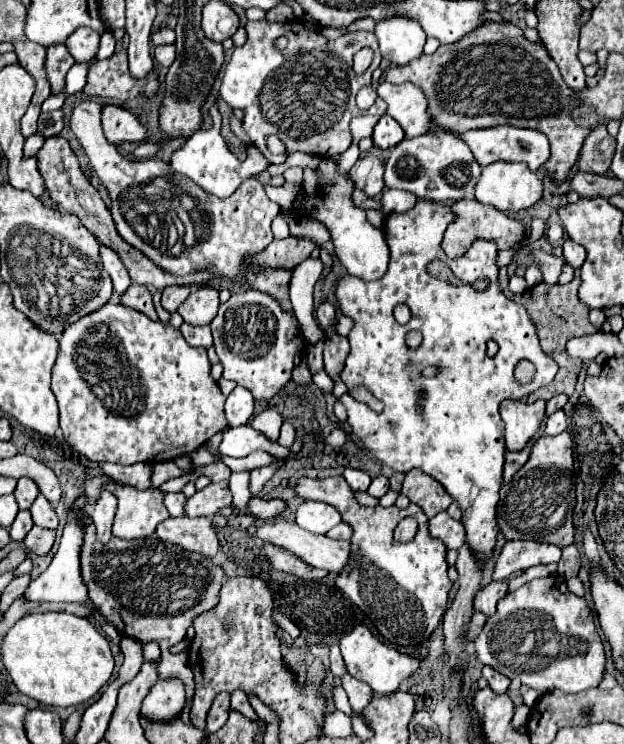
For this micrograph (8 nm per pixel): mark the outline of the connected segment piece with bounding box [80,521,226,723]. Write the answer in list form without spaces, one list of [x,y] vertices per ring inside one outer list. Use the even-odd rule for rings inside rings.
[[[88,521],[84,545],[80,553],[82,579],[88,585],[88,595],[96,609],[110,621],[122,635],[134,637],[140,643],[158,641],[162,661],[157,671],[160,679],[180,679],[186,689],[186,705],[181,720],[190,723],[190,708],[194,695],[194,674],[190,671],[188,652],[172,654],[168,649],[186,637],[192,617],[212,609],[218,591],[224,583],[224,571],[212,563],[210,557],[188,553],[178,545],[160,541],[156,535],[146,539],[122,541],[112,537],[106,545],[96,541],[94,525]],[[102,583],[102,585],[92,585]]]

